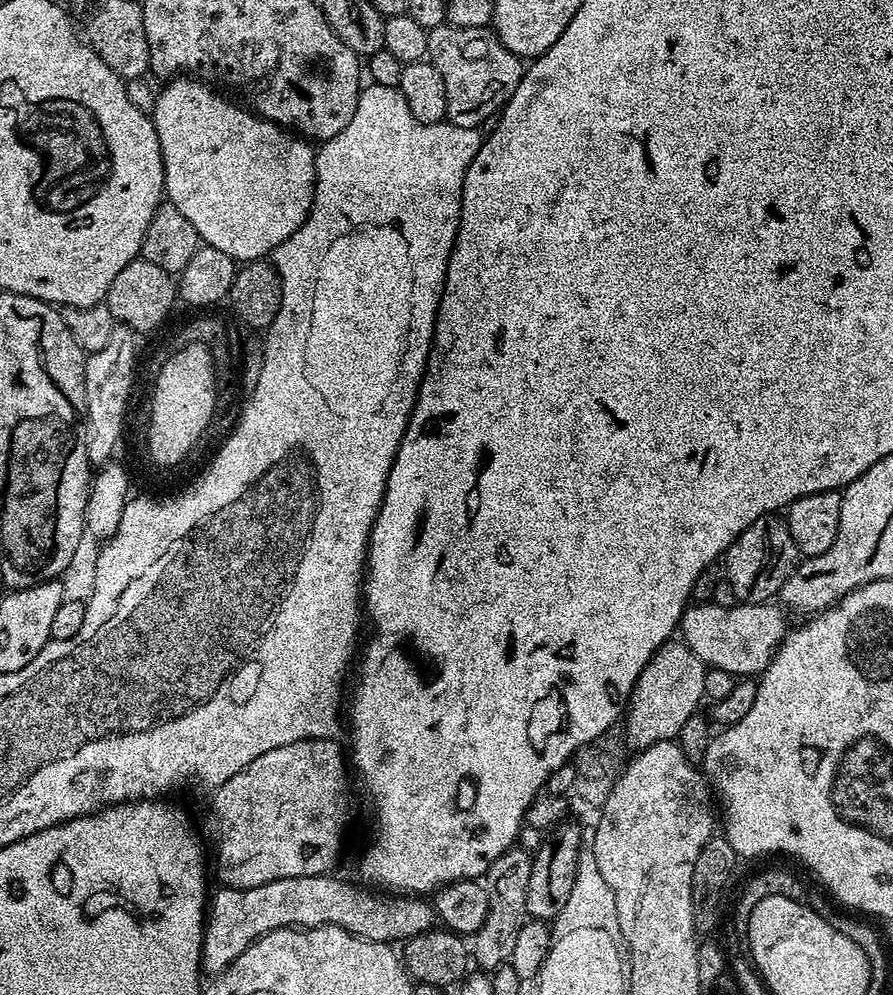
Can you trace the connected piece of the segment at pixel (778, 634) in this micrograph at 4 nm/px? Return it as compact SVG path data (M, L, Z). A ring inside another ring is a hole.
M692 602L684 609L678 636L708 668L726 670L735 678L756 678L767 668L788 635L790 623L787 618L785 609L772 602L737 602L729 608L714 602Z

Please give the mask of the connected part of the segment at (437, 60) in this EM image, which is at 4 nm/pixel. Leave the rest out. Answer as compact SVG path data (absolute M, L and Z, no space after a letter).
M447 22L429 31L427 59L436 67L438 74L442 74L442 82L446 85L447 123L463 128L480 128L488 119L491 121L508 103L514 90L518 90L518 82L523 78L526 67L521 57L502 46L491 27L466 30Z

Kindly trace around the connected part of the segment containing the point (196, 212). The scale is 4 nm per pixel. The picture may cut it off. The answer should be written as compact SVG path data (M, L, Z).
M172 78L165 84L168 85L156 93L156 105L150 115L162 150L167 199L186 214L190 226L194 226L207 247L222 250L222 254L237 262L265 259L306 222L316 193L317 149L273 120L231 104L216 93L219 91L211 83L195 78Z

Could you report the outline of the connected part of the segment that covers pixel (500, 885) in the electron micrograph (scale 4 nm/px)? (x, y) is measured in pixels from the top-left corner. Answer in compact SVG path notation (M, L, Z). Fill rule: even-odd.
M513 846L508 851L503 852L488 868L486 873L486 887L488 890L486 922L476 932L470 944L470 956L474 961L475 967L485 973L491 974L495 972L497 968L501 968L503 964L509 963L512 959L514 942L518 942L518 930L522 930L522 926L529 919L528 911L526 910L526 890L530 886L531 869L532 856L529 853L524 853L520 846Z

